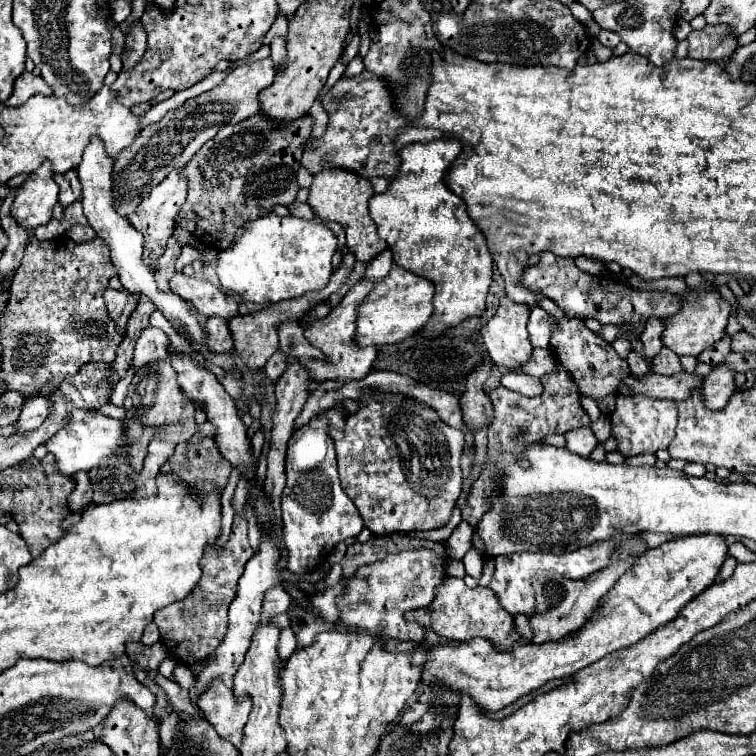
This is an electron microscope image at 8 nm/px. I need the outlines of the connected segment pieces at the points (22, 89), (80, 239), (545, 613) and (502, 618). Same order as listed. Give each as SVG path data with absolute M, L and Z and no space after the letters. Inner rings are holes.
M25 71L25 73L21 73L17 77L13 95L5 101L5 105L11 105L11 107L23 105L29 97L33 97L37 93L41 93L41 95L53 95L53 89L49 89L49 85L43 81L43 77Z
M73 225L69 231L67 231L69 239L77 241L77 243L85 243L85 241L93 241L97 237L97 233L89 227L89 225Z
M629 557L625 561L613 563L607 569L601 569L599 573L591 575L583 581L573 581L567 577L561 577L559 573L541 573L541 577L533 577L533 589L537 599L535 615L529 619L529 625L533 629L533 643L545 643L549 639L557 641L573 631L577 631L599 607L599 599L609 593L613 583L635 563L635 557Z
M447 577L445 583L441 583L435 591L435 599L431 603L431 629L437 635L453 641L469 641L473 637L483 637L501 651L511 649L513 643L519 639L519 633L513 627L513 617L505 609L501 609L491 589L469 589L463 579L455 577Z

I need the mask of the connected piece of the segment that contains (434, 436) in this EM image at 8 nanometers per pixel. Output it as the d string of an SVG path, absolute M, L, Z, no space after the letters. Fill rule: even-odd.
M373 391L371 395L359 397L359 409L353 415L347 415L345 419L345 429L333 429L331 433L333 443L335 443L335 453L337 453L337 463L339 463L339 479L343 491L351 497L351 501L357 505L359 515L365 521L365 527L371 529L375 535L389 535L395 531L431 531L439 529L449 521L449 515L455 507L457 497L461 495L461 483L463 483L463 473L461 473L461 449L465 447L465 435L459 429L449 427L447 423L441 421L441 417L431 409L429 405L417 403L415 399L401 395L401 393L383 393L383 391Z

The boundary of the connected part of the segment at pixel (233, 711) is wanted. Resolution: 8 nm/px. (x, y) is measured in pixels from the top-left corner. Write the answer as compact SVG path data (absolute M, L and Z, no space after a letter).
M215 679L209 689L197 701L199 709L205 711L205 719L217 731L217 735L235 747L241 745L243 727L247 723L251 701L239 701L223 681Z

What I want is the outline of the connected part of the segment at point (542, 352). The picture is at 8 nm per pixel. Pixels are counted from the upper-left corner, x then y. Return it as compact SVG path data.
M533 349L531 359L521 365L521 371L527 375L541 377L541 375L549 373L553 367L555 367L555 361L553 361L551 349Z

